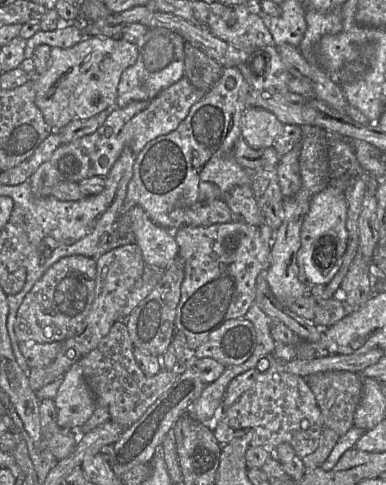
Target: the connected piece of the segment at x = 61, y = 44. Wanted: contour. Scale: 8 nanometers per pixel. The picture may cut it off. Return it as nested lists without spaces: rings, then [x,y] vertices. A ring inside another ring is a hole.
[[[82,23],[60,24],[60,26],[53,31],[39,30],[35,35],[27,40],[24,52],[24,60],[20,64],[19,68],[30,74],[31,77],[37,75],[35,73],[35,66],[33,61],[35,48],[41,44],[64,49],[70,48],[87,37],[84,35],[82,25]]]

